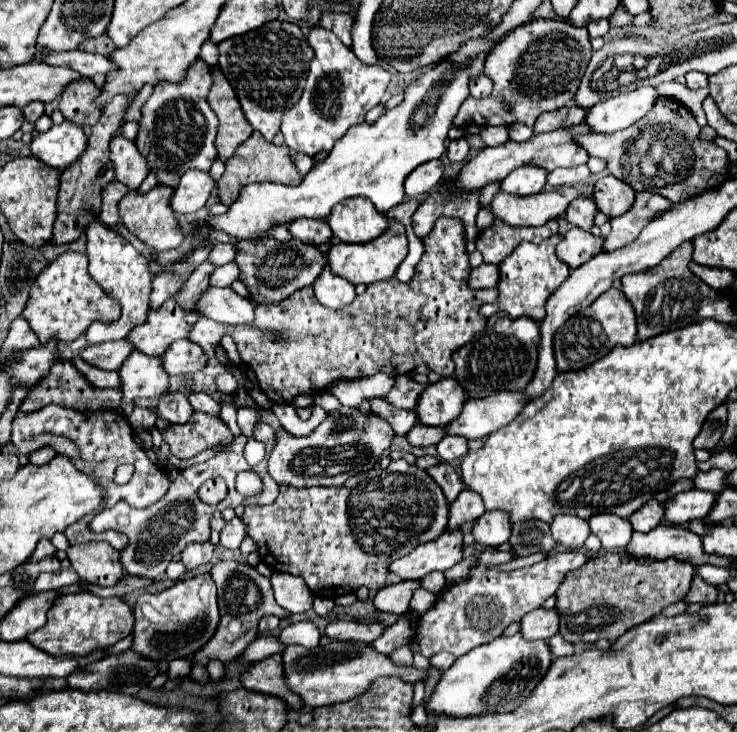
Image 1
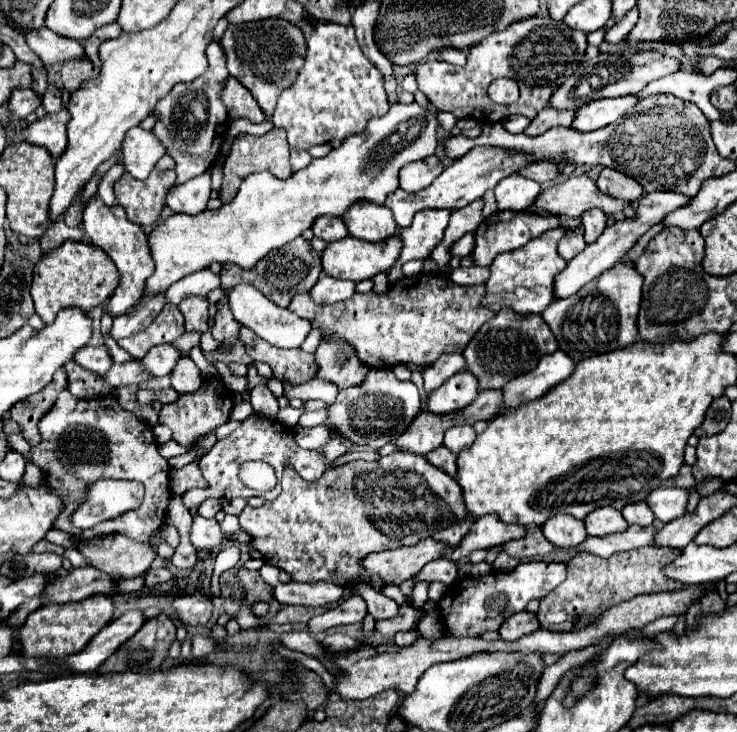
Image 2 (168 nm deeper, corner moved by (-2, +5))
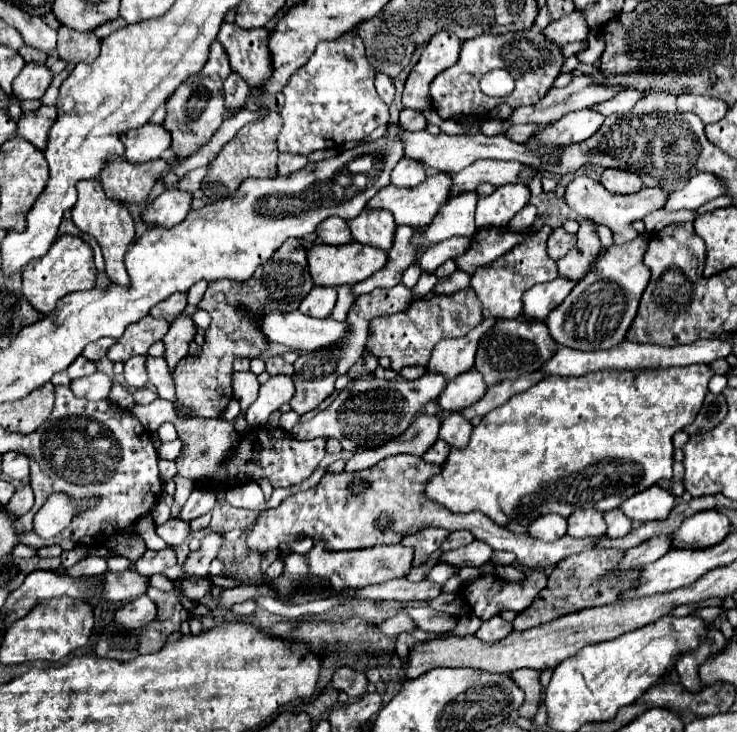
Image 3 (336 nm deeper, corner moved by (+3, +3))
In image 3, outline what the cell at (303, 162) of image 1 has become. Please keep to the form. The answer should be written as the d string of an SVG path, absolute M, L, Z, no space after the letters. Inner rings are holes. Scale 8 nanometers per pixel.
M281 154L279 156L279 164L277 164L277 176L289 176L289 174L301 170L303 166L307 166L307 158L305 156Z

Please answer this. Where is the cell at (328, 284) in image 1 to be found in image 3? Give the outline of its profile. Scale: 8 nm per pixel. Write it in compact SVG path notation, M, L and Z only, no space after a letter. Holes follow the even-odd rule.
M315 286L307 298L303 298L299 312L307 314L311 318L327 318L337 302L337 290L335 288L321 288Z

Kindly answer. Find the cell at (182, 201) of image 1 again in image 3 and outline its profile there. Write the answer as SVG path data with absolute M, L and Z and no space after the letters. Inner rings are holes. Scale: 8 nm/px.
M165 190L159 198L155 198L143 212L141 220L147 228L153 226L177 226L183 222L187 212L191 210L191 192L181 190Z

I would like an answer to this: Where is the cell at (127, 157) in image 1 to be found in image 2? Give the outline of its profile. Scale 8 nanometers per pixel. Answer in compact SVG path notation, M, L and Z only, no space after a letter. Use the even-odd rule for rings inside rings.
M130 128L126 132L122 152L124 170L136 180L144 180L154 170L156 162L166 154L164 146L156 140L156 136L142 128Z

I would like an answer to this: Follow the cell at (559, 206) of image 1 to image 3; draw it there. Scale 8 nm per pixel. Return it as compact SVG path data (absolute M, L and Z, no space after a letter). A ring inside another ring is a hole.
M579 176L575 178L567 190L565 190L565 200L567 204L581 216L581 218L589 218L595 224L605 224L607 228L611 228L611 232L615 232L615 244L623 244L629 242L631 238L637 236L637 232L631 228L631 224L635 220L643 220L647 214L661 210L667 202L667 194L665 190L659 188L641 188L635 194L611 194L609 190L605 190L599 182L587 178L587 176Z

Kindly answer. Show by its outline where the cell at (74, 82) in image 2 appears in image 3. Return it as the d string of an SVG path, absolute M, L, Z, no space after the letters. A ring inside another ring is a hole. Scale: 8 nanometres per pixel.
M59 26L59 38L57 38L57 52L59 58L65 62L77 64L77 62L93 62L99 56L101 38L97 38L93 32L77 32L65 26Z

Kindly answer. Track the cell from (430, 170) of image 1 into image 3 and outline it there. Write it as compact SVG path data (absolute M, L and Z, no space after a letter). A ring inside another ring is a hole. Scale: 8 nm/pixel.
M403 158L391 172L391 184L401 188L413 188L427 178L421 162L413 162L411 158Z

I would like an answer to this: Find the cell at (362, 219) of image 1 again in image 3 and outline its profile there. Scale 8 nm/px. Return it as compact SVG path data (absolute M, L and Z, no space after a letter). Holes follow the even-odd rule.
M363 210L363 214L353 218L349 226L355 242L381 250L391 248L395 228L397 228L393 216L387 210Z

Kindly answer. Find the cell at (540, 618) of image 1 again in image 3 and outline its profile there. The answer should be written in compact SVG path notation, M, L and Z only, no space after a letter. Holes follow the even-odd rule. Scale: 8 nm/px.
M493 616L491 620L483 622L481 628L475 632L475 636L477 636L481 642L487 642L487 644L505 638L507 634L511 634L511 622L503 620L501 616Z

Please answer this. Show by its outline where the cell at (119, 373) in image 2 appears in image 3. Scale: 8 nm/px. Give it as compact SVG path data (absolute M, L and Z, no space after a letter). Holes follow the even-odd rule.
M97 372L93 376L77 378L71 382L71 392L77 398L87 398L87 400L107 400L111 392L111 380L103 372Z

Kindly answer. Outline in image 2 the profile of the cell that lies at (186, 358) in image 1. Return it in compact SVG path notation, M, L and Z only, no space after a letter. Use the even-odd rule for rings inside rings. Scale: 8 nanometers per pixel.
M160 344L156 348L152 348L144 358L142 358L142 366L144 370L148 370L152 376L156 378L162 378L162 376L168 376L174 366L178 364L178 360L184 358L184 354L174 348L172 344Z

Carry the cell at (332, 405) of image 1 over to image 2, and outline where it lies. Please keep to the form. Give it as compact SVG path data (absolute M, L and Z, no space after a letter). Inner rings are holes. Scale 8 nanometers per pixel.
M390 368L370 370L364 384L358 388L340 390L336 402L328 406L328 424L338 426L338 430L358 446L382 448L394 442L420 410L420 394L412 382L400 382Z

